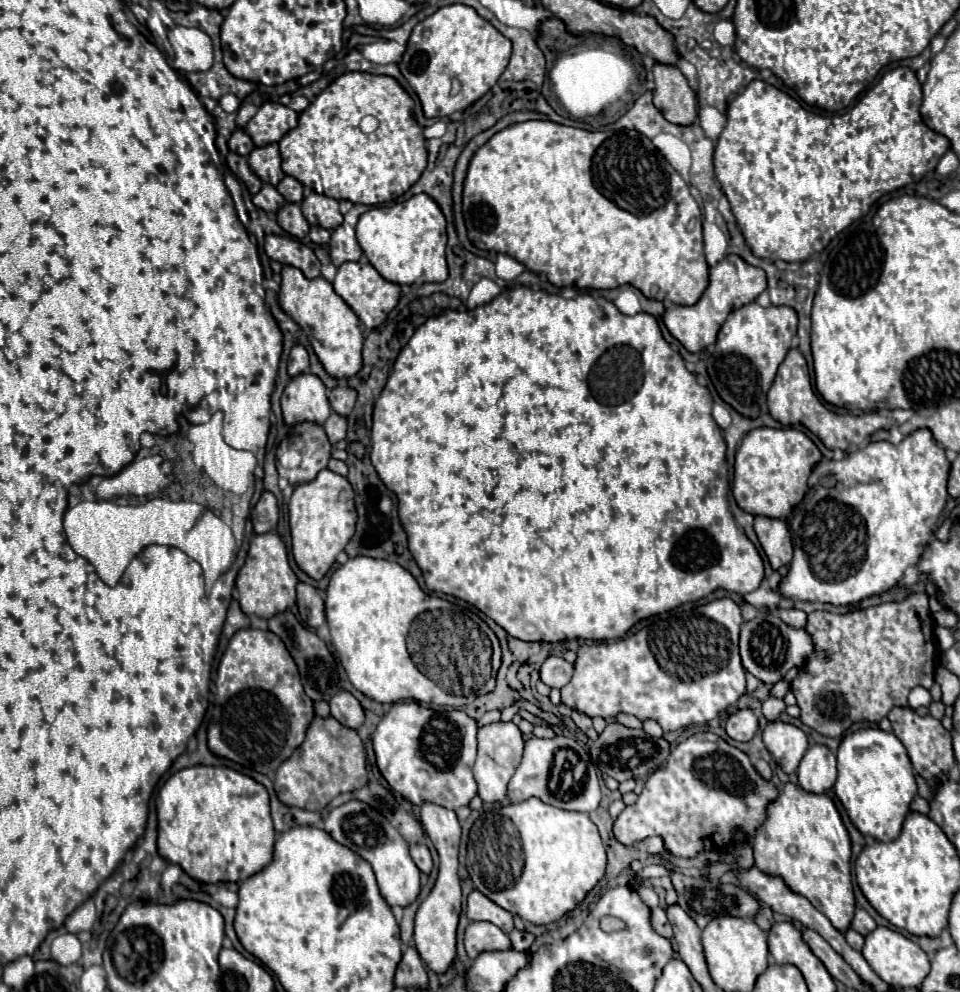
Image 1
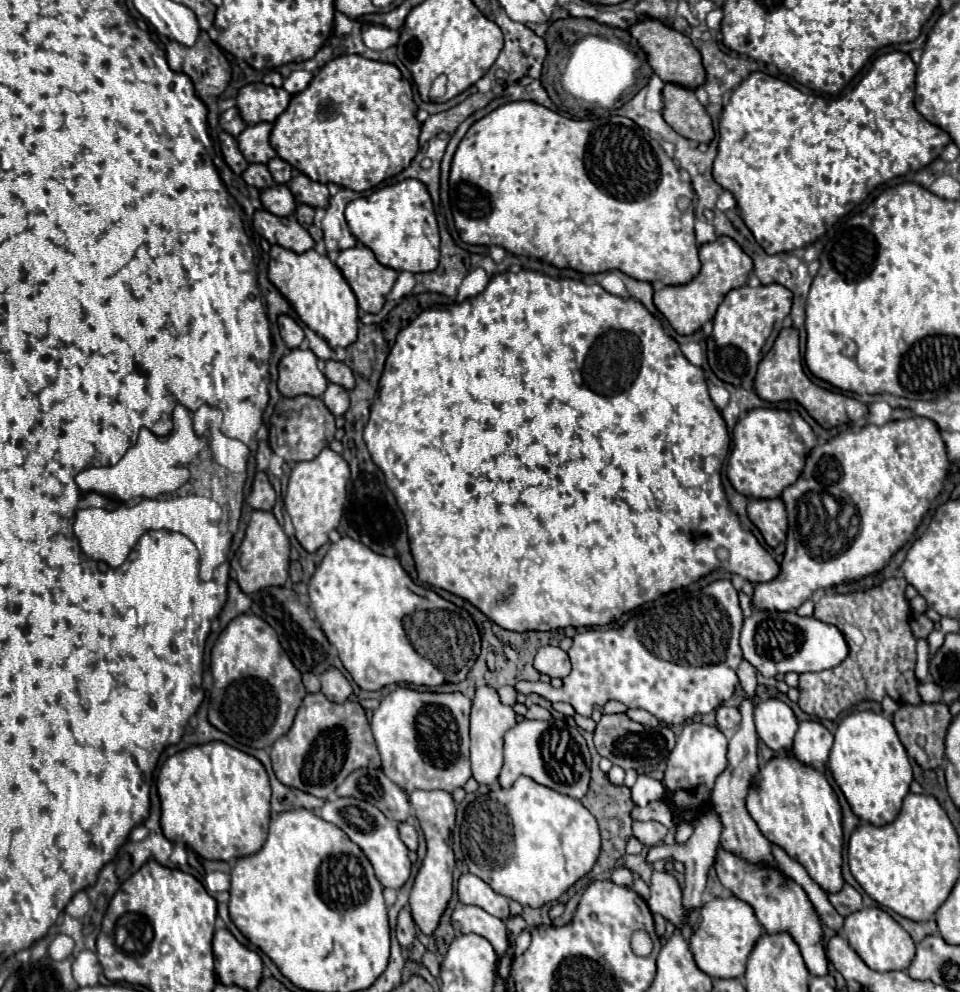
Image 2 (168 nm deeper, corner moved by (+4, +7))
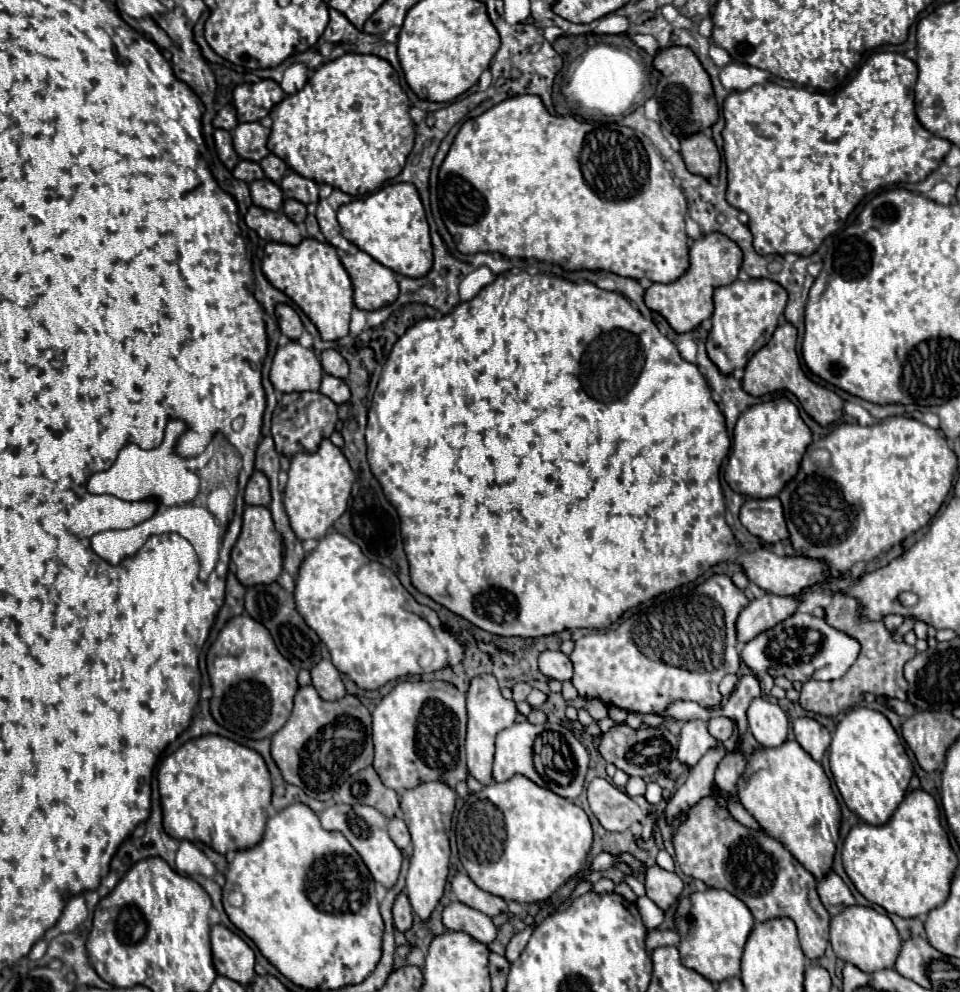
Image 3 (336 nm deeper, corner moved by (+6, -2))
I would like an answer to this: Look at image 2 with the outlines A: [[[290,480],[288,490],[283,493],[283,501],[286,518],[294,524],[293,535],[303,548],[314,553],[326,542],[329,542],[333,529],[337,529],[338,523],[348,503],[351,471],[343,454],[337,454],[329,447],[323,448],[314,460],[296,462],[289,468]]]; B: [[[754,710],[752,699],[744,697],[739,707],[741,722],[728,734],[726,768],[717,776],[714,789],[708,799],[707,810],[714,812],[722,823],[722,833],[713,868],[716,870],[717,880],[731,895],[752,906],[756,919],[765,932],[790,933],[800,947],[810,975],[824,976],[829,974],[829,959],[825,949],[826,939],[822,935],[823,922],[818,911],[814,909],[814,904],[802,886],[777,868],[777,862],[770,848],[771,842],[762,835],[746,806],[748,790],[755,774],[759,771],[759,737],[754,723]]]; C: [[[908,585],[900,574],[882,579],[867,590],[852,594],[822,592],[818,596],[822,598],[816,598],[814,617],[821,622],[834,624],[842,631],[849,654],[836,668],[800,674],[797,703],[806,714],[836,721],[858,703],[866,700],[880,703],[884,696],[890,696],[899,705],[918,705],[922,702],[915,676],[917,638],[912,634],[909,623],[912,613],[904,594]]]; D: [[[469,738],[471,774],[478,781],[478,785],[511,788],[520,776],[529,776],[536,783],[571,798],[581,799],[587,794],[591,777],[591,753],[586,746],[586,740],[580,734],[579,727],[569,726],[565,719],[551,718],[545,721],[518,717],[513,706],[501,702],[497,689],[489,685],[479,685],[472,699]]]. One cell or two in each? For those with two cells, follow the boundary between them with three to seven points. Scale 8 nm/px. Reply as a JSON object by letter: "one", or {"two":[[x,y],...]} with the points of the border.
{"A":"one","B":{"two":[[719,846],[721,845],[730,851],[738,853],[753,863],[767,863],[776,868]]},"C":"one","D":{"two":[[518,717],[514,725],[502,736],[503,762],[497,778],[498,785]]}}

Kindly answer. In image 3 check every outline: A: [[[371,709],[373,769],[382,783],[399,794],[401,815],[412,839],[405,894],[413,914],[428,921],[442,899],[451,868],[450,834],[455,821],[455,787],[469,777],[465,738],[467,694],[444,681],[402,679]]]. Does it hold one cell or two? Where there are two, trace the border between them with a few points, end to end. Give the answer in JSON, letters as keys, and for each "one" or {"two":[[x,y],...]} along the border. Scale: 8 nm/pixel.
{"A":{"two":[[454,789],[445,783],[431,781],[419,784],[413,788],[407,788],[399,794]]}}

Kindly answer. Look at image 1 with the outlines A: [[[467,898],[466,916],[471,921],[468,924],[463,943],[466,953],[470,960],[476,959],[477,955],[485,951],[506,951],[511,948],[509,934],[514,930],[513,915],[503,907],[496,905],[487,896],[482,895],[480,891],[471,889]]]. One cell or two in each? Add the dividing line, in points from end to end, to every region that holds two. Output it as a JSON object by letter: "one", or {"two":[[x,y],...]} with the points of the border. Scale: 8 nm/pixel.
{"A":{"two":[[471,922],[486,920],[492,922],[508,934]]}}

